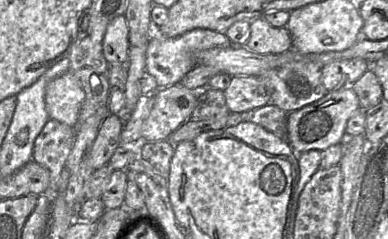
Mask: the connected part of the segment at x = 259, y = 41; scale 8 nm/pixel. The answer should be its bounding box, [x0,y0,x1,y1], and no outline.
[245,17,292,54]

